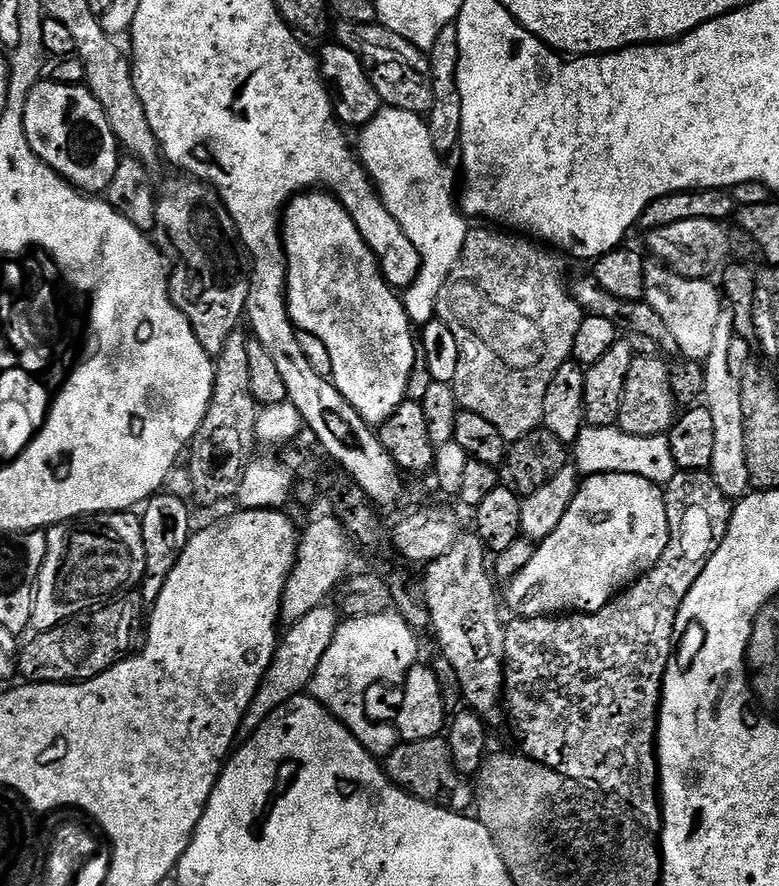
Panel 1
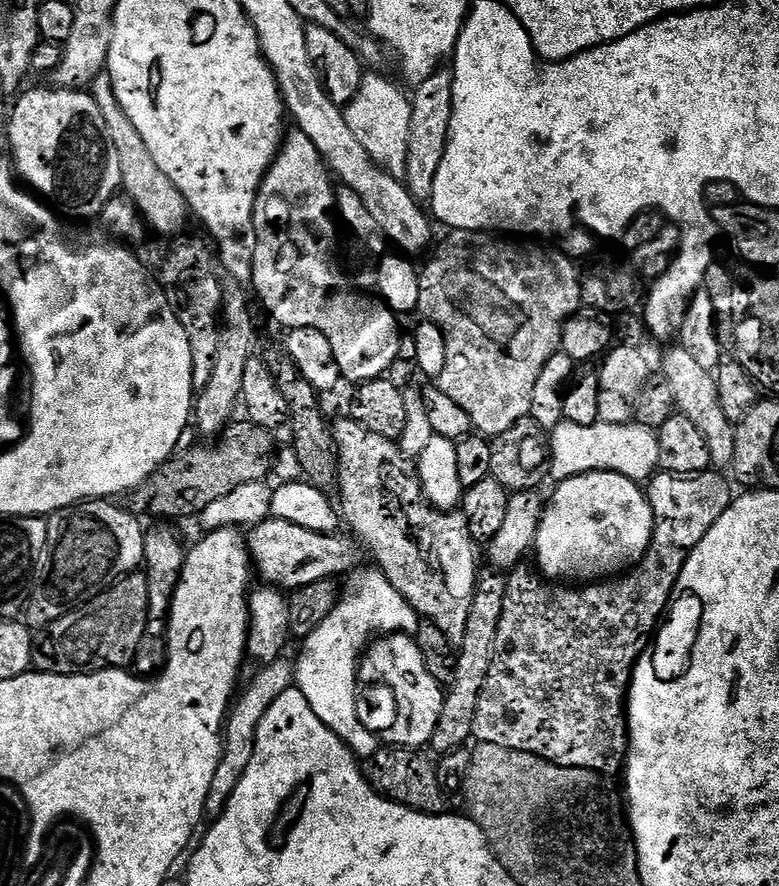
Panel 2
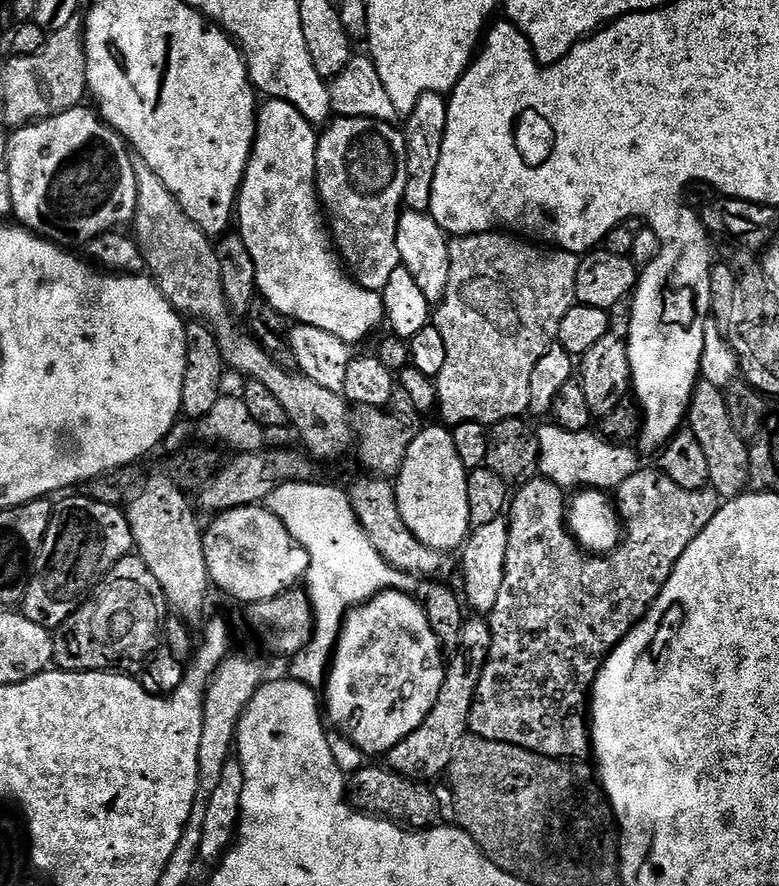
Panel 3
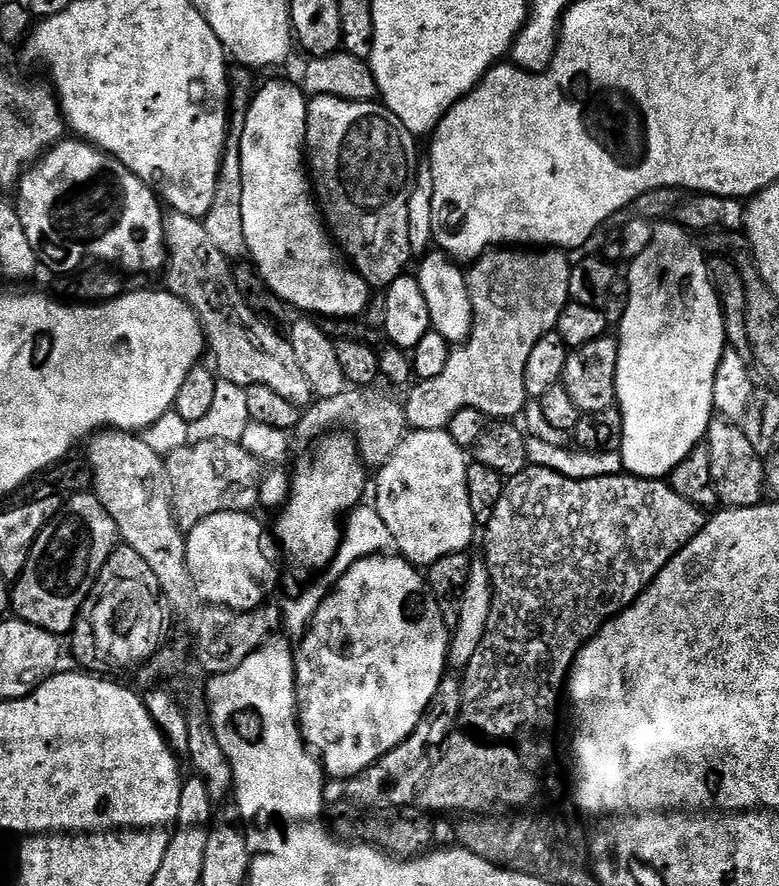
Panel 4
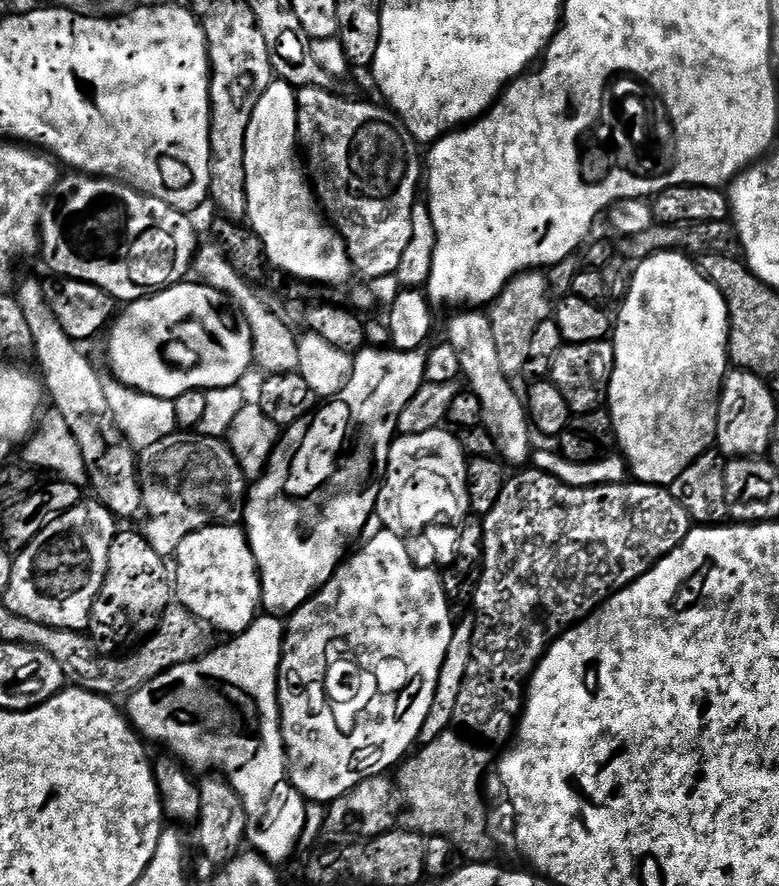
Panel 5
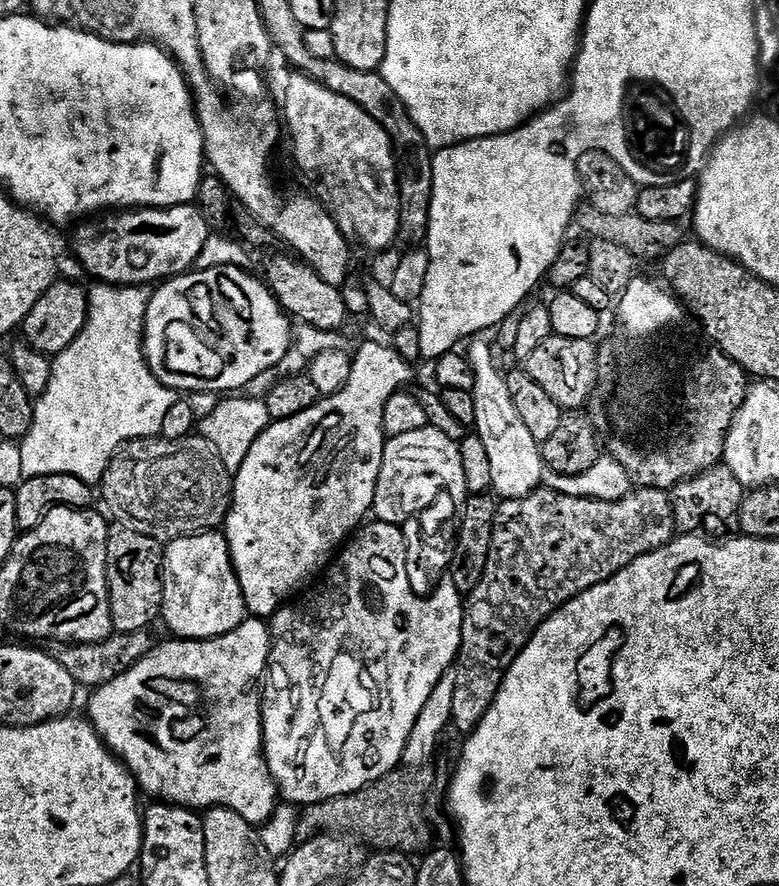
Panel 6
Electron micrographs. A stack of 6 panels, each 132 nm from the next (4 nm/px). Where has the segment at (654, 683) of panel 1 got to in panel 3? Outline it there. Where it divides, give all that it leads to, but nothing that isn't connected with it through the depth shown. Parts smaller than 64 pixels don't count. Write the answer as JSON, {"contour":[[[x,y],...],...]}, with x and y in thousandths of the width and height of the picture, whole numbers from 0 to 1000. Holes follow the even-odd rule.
{"contour":[[[823,527],[814,535],[809,535],[809,540],[804,540],[804,544],[798,544],[795,551],[789,552],[788,568],[791,577],[796,579],[798,613],[791,622],[779,625],[751,623],[739,613],[739,608],[729,598],[725,552],[718,551],[710,542],[697,540],[679,542],[678,545],[666,547],[664,555],[668,556],[664,560],[661,556],[656,561],[655,577],[650,582],[652,602],[655,603],[655,612],[650,621],[650,648],[644,652],[644,667],[639,669],[639,679],[634,679],[634,688],[629,693],[632,728],[629,729],[626,746],[619,756],[619,765],[614,770],[611,791],[603,801],[601,825],[605,830],[634,837],[650,837],[655,842],[665,842],[682,849],[689,849],[697,853],[703,853],[709,858],[739,860],[754,854],[750,852],[756,852],[757,778],[764,773],[765,762],[770,758],[770,753],[774,752],[778,742],[800,725],[804,716],[809,716],[813,707],[834,690],[837,681],[845,675],[845,670],[850,670],[870,630],[875,630],[875,625],[881,625],[881,616],[886,616],[886,612],[891,612],[891,607],[896,607],[896,603],[901,603],[901,598],[909,593],[911,585],[917,585],[917,580],[922,580],[927,568],[927,562],[911,549],[899,555],[896,553],[875,553],[875,549],[860,544],[860,540],[855,540],[851,533],[841,527],[837,528]]]}

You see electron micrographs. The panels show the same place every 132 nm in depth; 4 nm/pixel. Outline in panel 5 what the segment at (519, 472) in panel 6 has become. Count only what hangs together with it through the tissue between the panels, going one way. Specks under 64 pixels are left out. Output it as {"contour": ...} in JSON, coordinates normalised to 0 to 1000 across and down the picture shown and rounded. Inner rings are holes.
{"contour":[[[591,350],[587,352],[591,353],[575,366],[575,379],[573,379],[573,384],[574,387],[583,391],[583,395],[588,398],[588,409],[591,410],[594,428],[597,430],[601,428],[599,437],[614,449],[614,454],[619,454],[619,482],[629,490],[629,494],[634,494],[634,503],[637,505],[641,518],[648,525],[677,525],[685,510],[685,505],[683,506],[683,492],[685,493],[685,488],[680,482],[678,462],[674,453],[670,450],[669,444],[666,447],[657,439],[659,430],[643,418],[642,410],[639,409],[639,391],[634,391],[632,365],[626,361],[625,356],[616,350]]]}

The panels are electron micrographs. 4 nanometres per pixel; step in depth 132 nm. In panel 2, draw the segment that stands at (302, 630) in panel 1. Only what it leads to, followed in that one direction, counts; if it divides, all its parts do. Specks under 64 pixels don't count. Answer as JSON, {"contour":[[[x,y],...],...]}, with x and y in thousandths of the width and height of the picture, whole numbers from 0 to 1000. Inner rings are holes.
{"contour":[[[361,743],[349,749],[343,749],[332,755],[329,769],[320,774],[318,779],[302,791],[295,807],[290,814],[288,828],[288,850],[282,853],[282,863],[275,878],[275,887],[270,887],[270,896],[264,901],[263,918],[268,922],[281,923],[288,911],[293,909],[293,902],[300,896],[300,892],[308,885],[308,880],[318,871],[321,856],[326,856],[326,837],[331,828],[331,822],[336,810],[341,810],[341,801],[362,788],[367,778],[376,775],[377,772],[377,749],[370,743]]]}

